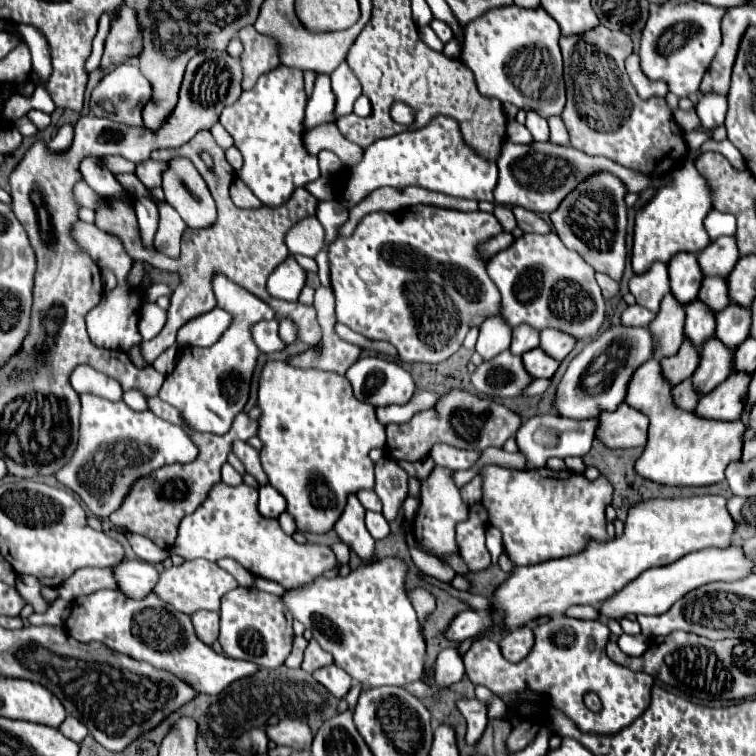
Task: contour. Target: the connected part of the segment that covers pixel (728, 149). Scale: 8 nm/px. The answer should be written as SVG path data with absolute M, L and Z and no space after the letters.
M709 139L707 143L703 143L703 145L701 145L699 151L701 153L705 153L706 151L717 151L717 153L725 155L725 157L733 163L733 167L735 167L735 169L745 171L745 161L743 161L743 155L739 153L739 149L737 149L737 147L735 147L729 139L725 139L725 141L721 141L721 143L715 143L713 139Z

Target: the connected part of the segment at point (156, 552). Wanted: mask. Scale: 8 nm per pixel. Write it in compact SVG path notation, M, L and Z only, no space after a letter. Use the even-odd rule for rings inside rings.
M125 533L129 545L133 545L133 551L139 555L141 561L153 561L155 563L163 563L169 557L167 549L161 549L157 545L153 545L153 541L149 541L147 537L141 537L137 533Z

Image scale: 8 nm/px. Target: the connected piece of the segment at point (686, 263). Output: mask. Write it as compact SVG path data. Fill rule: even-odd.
M679 253L669 263L669 285L677 303L687 305L697 299L697 291L701 287L703 275L697 263L697 257L691 253Z

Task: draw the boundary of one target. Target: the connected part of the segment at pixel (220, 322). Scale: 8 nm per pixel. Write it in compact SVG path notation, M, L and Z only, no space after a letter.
M215 307L213 311L195 317L193 321L185 323L185 329L179 329L177 343L181 347L209 347L215 345L217 339L225 333L225 329L233 323L233 315Z

